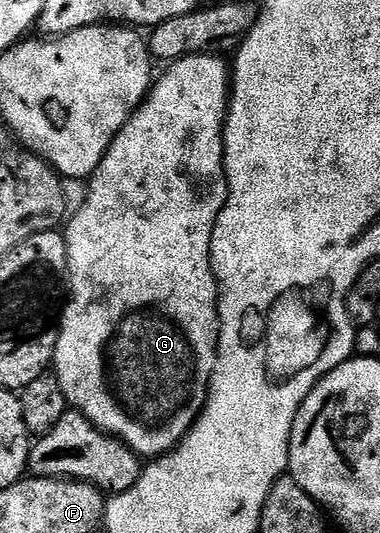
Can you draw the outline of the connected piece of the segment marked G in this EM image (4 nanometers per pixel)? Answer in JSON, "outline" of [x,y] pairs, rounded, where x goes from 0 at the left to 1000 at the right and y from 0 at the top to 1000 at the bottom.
{"outline":[[[518,99],[513,107],[476,107],[434,124],[437,139],[395,161],[374,195],[326,231],[305,261],[284,276],[274,298],[234,334],[221,388],[182,409],[168,430],[179,471],[179,555],[158,587],[153,642],[137,679],[139,705],[153,709],[174,743],[176,762],[192,764],[266,805],[311,822],[376,861],[413,861],[468,841],[500,803],[542,765],[542,743],[553,739],[553,713],[574,672],[574,531],[563,523],[563,501],[553,493],[553,458],[568,411],[595,379],[595,308],[584,248],[595,236],[595,205],[605,197],[605,146],[611,129],[587,109],[550,99]]]}

